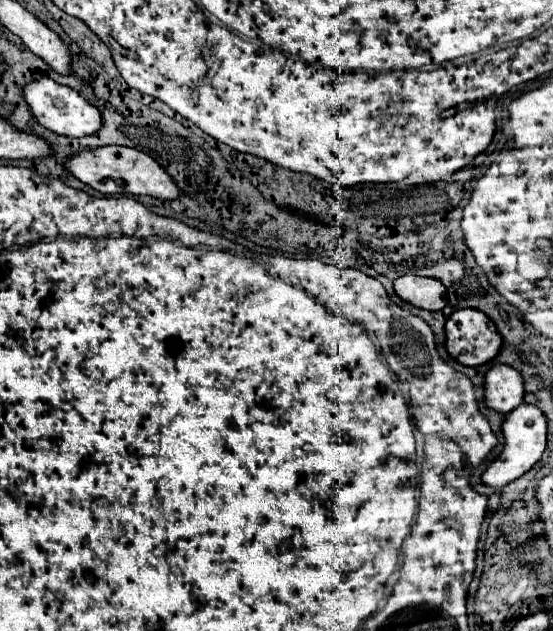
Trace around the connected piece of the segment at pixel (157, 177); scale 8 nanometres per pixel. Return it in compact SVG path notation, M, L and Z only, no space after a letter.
M100 146L94 150L80 150L64 162L64 168L74 178L78 178L80 182L94 188L100 194L148 194L162 200L174 200L180 196L180 190L176 188L172 178L166 174L166 170L158 166L154 158L150 158L148 154L136 148Z

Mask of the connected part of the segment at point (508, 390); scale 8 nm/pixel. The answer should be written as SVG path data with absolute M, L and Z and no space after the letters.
M494 364L484 376L484 400L486 406L494 412L512 412L524 400L520 372L506 364Z

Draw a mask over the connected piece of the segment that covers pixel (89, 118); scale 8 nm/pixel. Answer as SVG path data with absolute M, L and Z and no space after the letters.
M38 78L34 82L28 82L26 86L22 86L22 98L28 106L28 110L32 110L32 116L36 118L36 122L56 134L62 136L88 136L98 132L98 128L102 126L102 116L98 112L98 108L90 106L76 90L70 90L66 86L56 84L52 78Z

